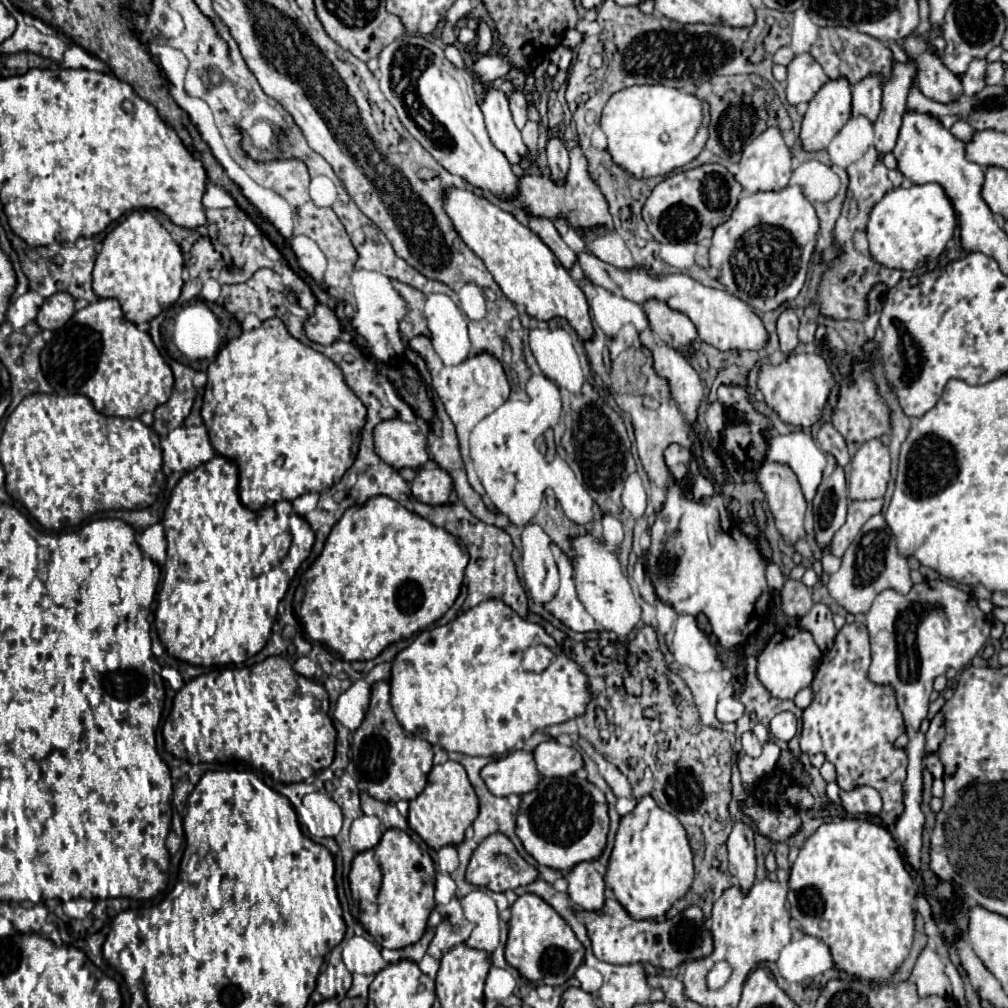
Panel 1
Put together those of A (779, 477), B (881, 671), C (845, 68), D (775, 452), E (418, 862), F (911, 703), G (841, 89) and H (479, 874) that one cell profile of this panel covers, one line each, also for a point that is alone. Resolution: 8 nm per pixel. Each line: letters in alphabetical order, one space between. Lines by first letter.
A
B F
C
D
E
G
H

